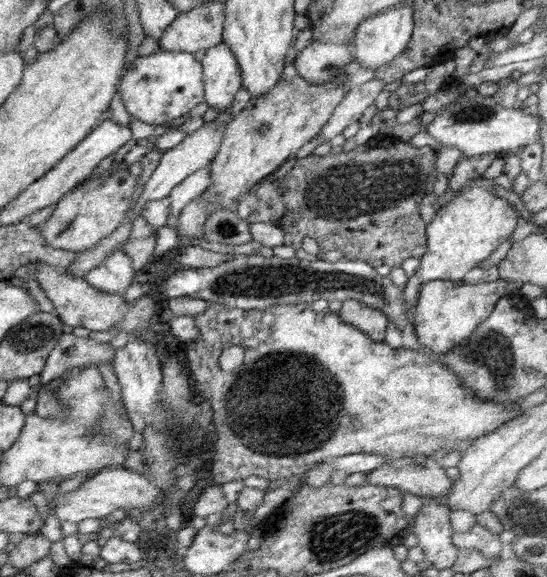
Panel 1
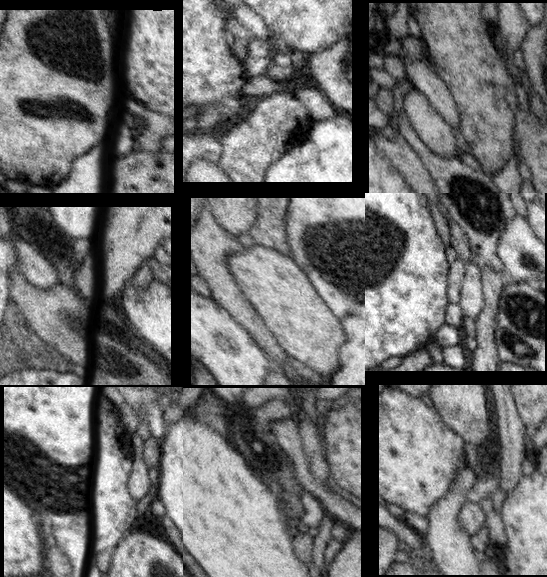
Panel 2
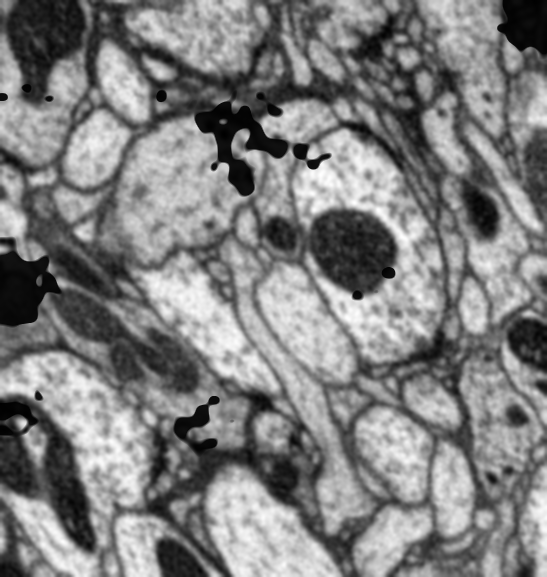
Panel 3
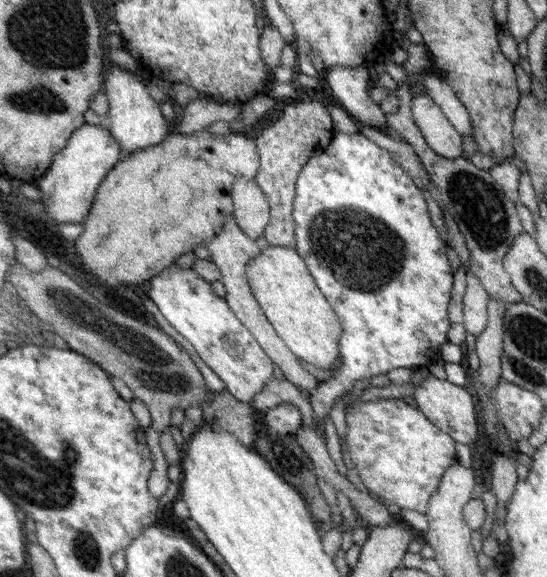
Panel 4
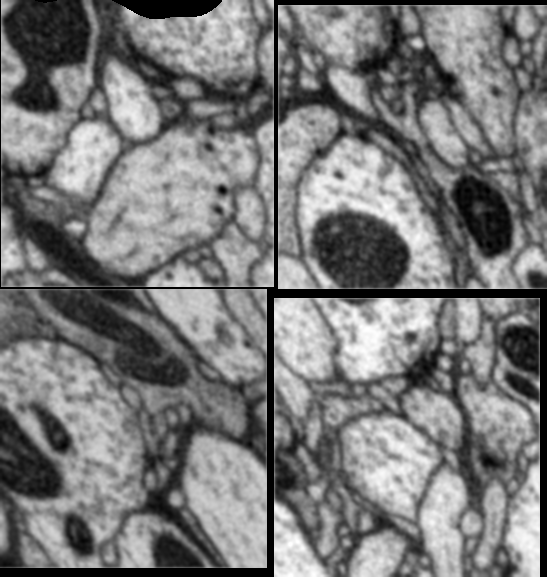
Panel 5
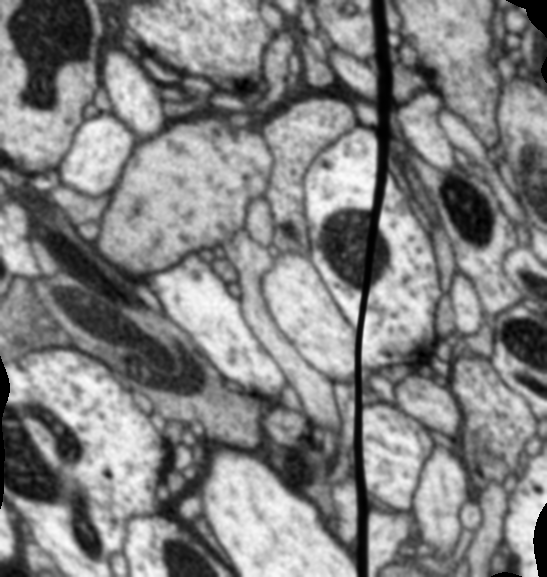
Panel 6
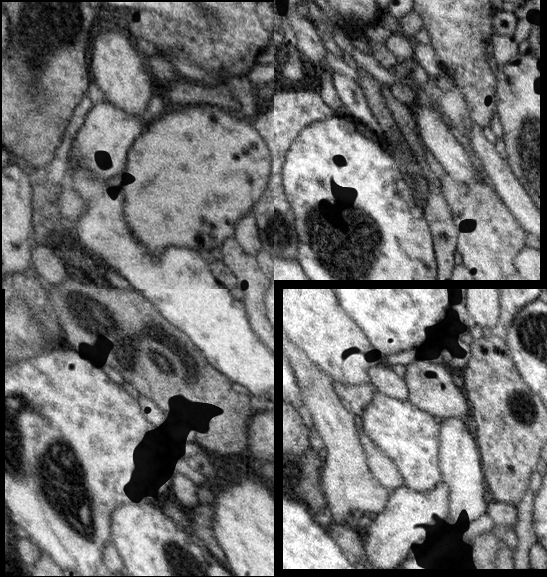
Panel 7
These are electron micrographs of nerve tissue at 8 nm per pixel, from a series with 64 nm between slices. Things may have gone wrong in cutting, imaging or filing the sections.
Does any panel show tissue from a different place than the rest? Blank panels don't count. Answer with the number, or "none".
1

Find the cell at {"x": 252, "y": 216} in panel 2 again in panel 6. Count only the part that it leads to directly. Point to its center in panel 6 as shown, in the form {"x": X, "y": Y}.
{"x": 260, "y": 225}

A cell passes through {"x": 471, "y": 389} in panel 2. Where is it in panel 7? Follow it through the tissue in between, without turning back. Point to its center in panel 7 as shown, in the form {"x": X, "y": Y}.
{"x": 430, "y": 387}

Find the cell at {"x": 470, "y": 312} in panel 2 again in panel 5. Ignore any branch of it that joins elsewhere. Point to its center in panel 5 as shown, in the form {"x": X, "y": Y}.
{"x": 468, "y": 321}

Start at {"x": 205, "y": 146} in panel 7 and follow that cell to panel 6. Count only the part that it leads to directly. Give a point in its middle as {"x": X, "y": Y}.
{"x": 187, "y": 191}

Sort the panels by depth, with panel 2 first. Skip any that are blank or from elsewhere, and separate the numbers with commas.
2, 4, 5, 6, 3, 7

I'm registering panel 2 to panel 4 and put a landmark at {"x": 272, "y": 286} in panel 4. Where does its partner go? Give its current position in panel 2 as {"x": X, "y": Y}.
{"x": 266, "y": 290}

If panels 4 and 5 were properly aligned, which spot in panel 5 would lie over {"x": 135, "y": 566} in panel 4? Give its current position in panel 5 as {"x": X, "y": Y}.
{"x": 128, "y": 556}

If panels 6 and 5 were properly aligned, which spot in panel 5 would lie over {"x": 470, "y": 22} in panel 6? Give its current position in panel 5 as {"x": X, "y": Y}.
{"x": 485, "y": 27}

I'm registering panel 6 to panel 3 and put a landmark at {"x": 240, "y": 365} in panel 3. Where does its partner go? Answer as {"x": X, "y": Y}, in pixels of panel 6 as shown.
{"x": 248, "y": 365}

